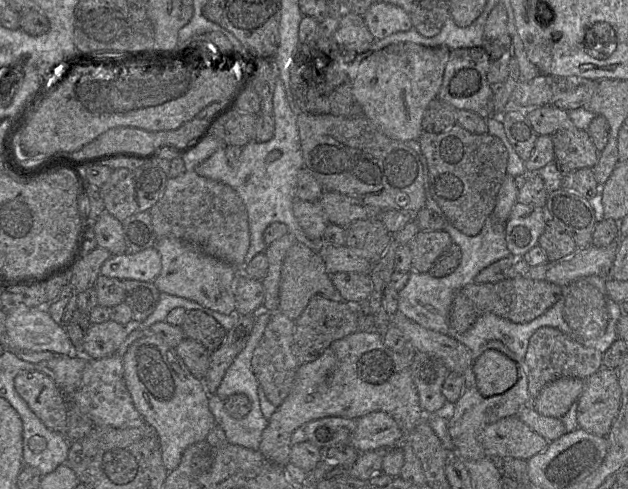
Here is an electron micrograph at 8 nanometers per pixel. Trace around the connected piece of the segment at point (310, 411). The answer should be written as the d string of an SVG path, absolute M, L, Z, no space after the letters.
M356 331L334 341L314 361L299 365L292 389L268 420L258 450L284 467L290 462L291 437L297 428L324 417L358 419L377 411L392 416L404 438L426 415L420 407L410 365L400 353L386 347L376 331Z

